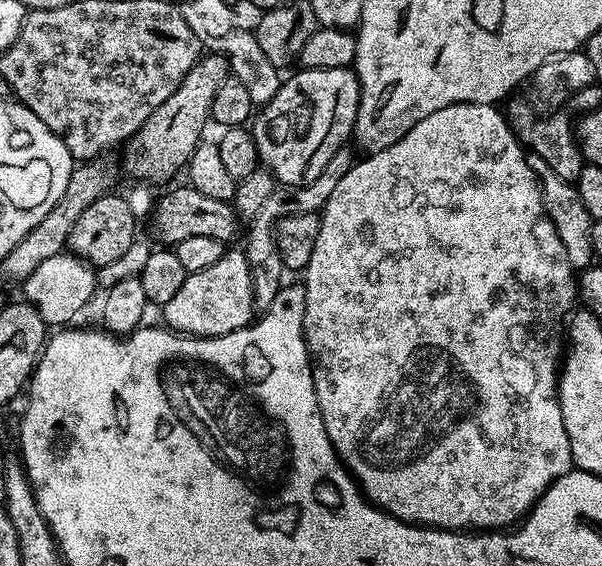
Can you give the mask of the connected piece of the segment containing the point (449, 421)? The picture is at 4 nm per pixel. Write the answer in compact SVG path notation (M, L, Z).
M476 103L449 105L440 111L432 111L428 119L420 119L420 123L416 123L416 127L412 127L412 131L404 135L404 139L392 143L392 147L384 147L384 151L355 160L348 175L344 175L344 179L336 183L336 191L328 195L328 203L320 211L320 235L316 235L316 247L312 250L312 259L308 259L308 267L304 270L306 318L302 324L306 331L306 348L310 350L314 371L316 403L324 419L324 431L328 431L328 439L332 439L332 447L338 453L338 458L342 460L343 465L350 470L351 477L357 481L358 488L379 509L391 513L401 521L411 521L414 525L429 525L431 529L502 531L507 527L517 526L541 499L543 491L556 479L560 479L574 469L572 447L568 439L568 431L564 431L564 415L560 411L558 402L558 374L560 358L564 353L564 322L576 305L576 271L568 263L568 251L564 251L564 243L560 243L560 235L556 235L556 227L552 227L548 219L542 202L541 184L532 167L528 167L526 154L527 150L511 131L510 124L506 122L505 112L498 105Z

